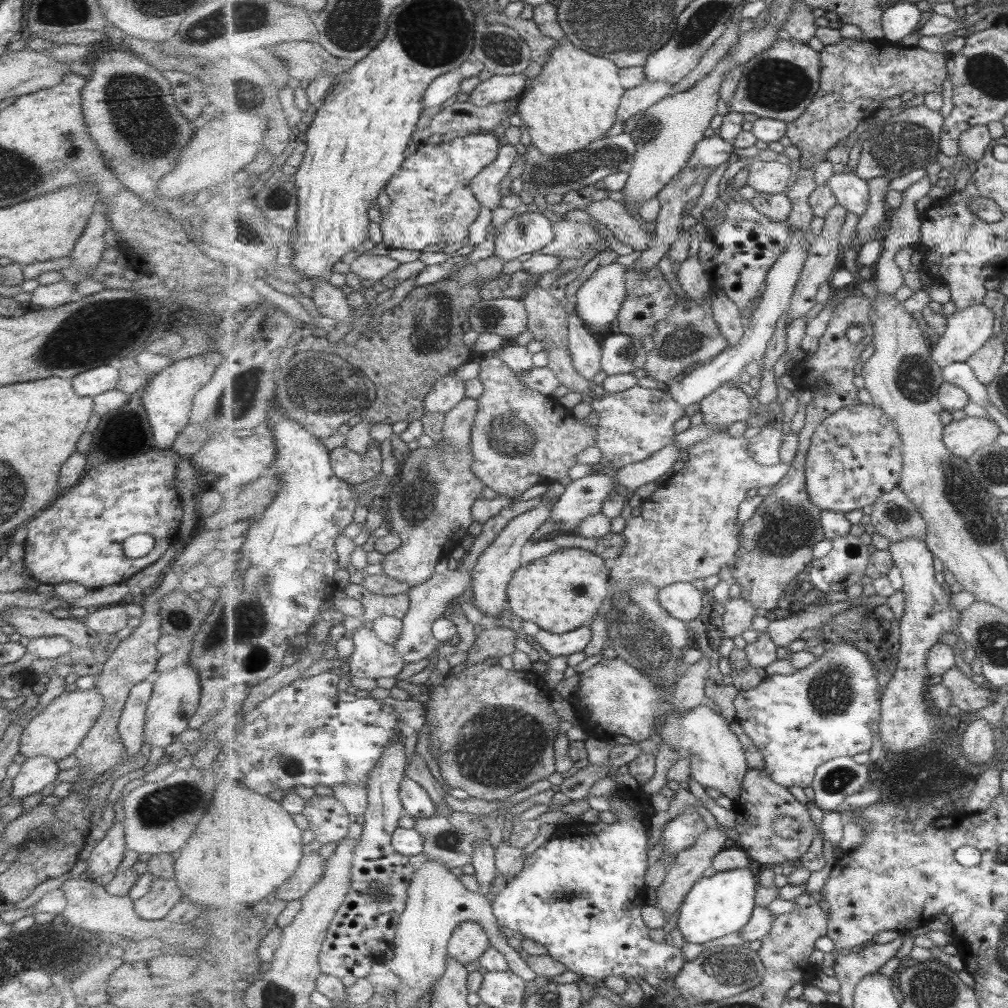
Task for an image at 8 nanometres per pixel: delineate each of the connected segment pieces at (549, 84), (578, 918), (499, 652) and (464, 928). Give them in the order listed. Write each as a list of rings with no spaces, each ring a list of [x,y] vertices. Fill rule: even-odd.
[[[563,39],[550,52],[549,62],[541,75],[531,81],[518,105],[518,112],[533,146],[545,156],[560,159],[606,137],[606,132],[617,122],[617,110],[625,92],[615,62],[581,50]]]
[[[641,786],[638,789],[639,793],[635,793],[619,788],[612,794],[619,798],[619,801],[612,802],[611,810],[618,817],[616,823],[599,821],[590,825],[577,816],[572,816],[568,823],[570,835],[565,832],[562,837],[554,835],[535,850],[528,857],[525,868],[514,879],[509,880],[492,901],[501,926],[540,943],[547,954],[580,977],[592,976],[602,982],[609,976],[622,976],[626,981],[631,981],[637,976],[643,979],[647,974],[678,975],[687,962],[681,947],[671,946],[667,942],[655,942],[649,938],[650,926],[645,922],[644,916],[641,916],[641,910],[629,910],[629,904],[639,900],[639,896],[645,892],[645,884],[648,883],[645,876],[648,876],[647,868],[650,867],[647,830],[649,817],[654,812],[641,806],[645,798],[647,804],[650,801]]]
[[[498,624],[488,626],[468,650],[465,665],[471,667],[485,662],[488,658],[499,659],[501,656],[513,654],[516,650],[515,636],[521,637],[522,633],[504,628]]]
[[[462,922],[453,931],[448,953],[462,963],[475,962],[490,947],[486,930],[476,922]]]

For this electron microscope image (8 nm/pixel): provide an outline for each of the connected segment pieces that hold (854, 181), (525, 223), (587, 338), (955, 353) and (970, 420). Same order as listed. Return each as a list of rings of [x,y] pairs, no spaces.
[[[837,173],[829,180],[826,186],[834,193],[841,204],[849,213],[863,217],[869,208],[870,188],[868,180],[852,173]]]
[[[528,210],[509,219],[497,230],[495,255],[505,262],[537,254],[555,240],[551,220],[539,211]]]
[[[576,311],[569,316],[569,350],[579,375],[593,380],[602,371],[603,349]]]
[[[983,304],[970,306],[965,310],[956,310],[947,317],[947,326],[943,335],[932,344],[932,358],[944,369],[954,362],[966,360],[985,347],[995,332],[995,314]]]
[[[965,417],[958,421],[952,421],[944,430],[944,441],[949,450],[967,460],[979,449],[990,444],[1001,436],[999,424],[984,417]]]

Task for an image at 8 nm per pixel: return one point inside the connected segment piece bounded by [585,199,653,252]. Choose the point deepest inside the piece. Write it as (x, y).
(613, 214)

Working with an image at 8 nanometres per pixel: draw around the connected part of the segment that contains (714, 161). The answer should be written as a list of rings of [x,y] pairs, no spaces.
[[[711,136],[703,139],[697,145],[692,160],[685,169],[696,166],[708,166],[716,169],[718,166],[725,164],[733,153],[734,145],[720,138],[720,136]]]

